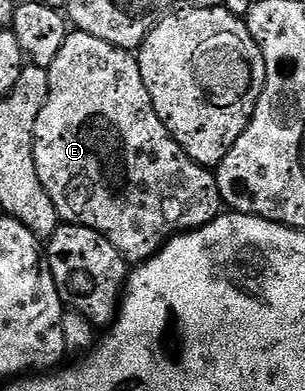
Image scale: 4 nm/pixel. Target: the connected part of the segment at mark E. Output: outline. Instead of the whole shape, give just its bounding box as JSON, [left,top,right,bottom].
[33,30,225,266]

